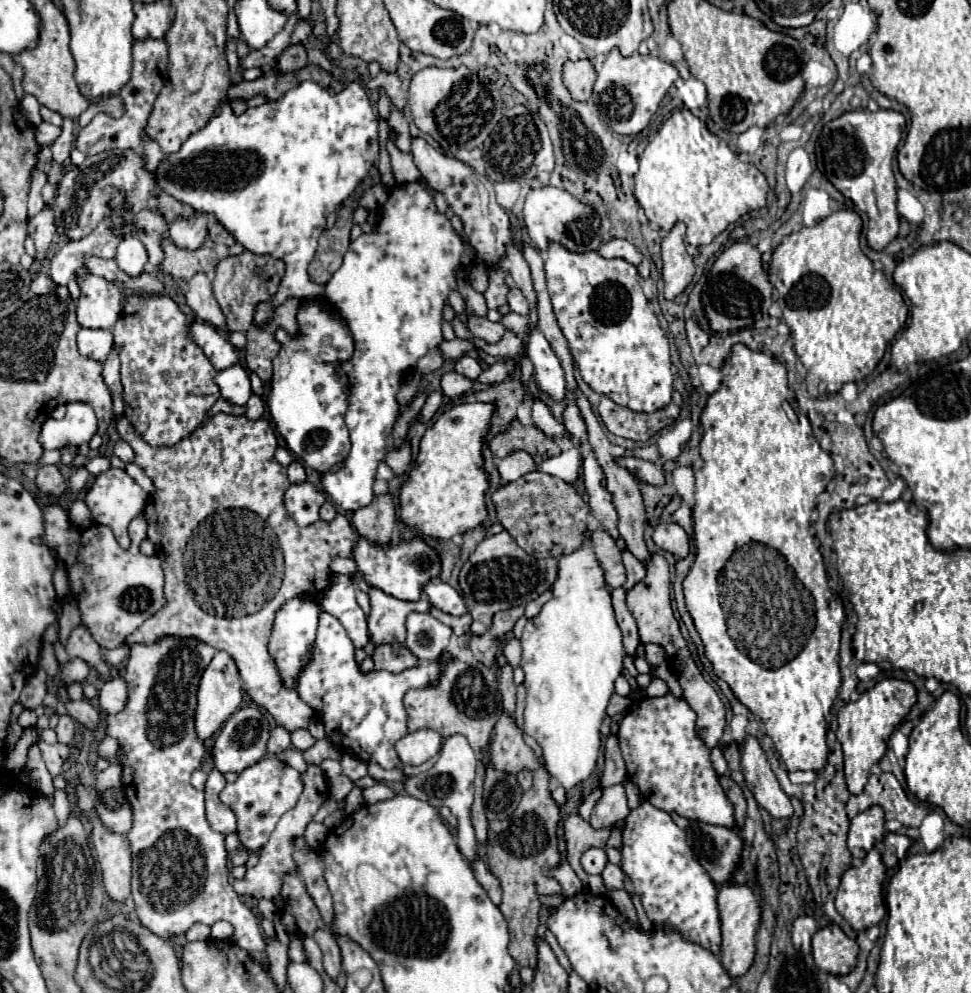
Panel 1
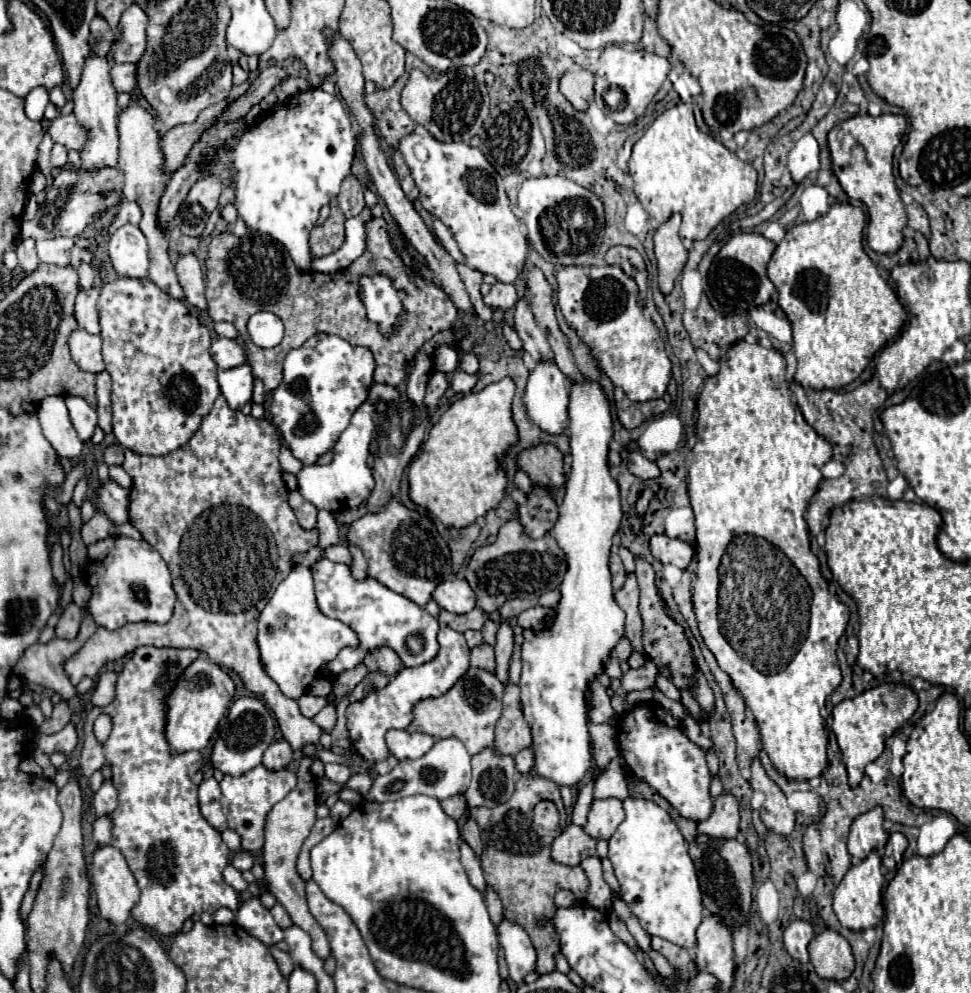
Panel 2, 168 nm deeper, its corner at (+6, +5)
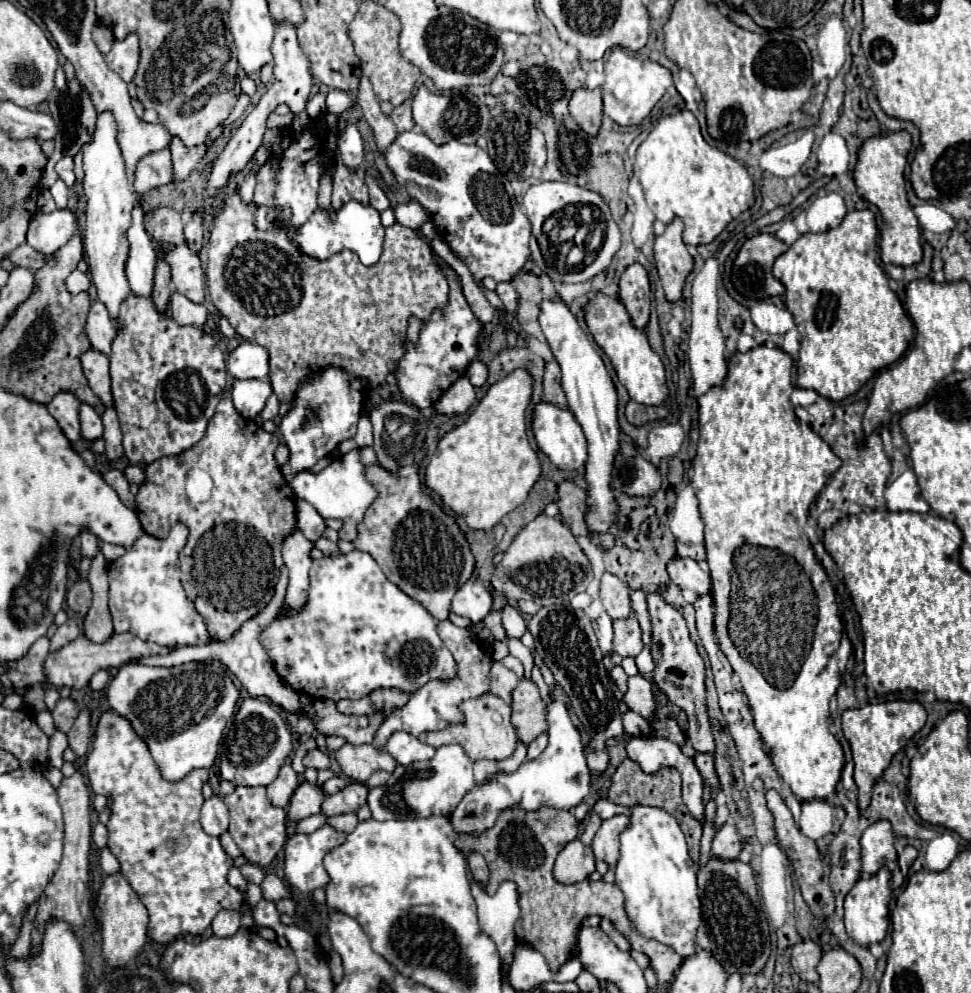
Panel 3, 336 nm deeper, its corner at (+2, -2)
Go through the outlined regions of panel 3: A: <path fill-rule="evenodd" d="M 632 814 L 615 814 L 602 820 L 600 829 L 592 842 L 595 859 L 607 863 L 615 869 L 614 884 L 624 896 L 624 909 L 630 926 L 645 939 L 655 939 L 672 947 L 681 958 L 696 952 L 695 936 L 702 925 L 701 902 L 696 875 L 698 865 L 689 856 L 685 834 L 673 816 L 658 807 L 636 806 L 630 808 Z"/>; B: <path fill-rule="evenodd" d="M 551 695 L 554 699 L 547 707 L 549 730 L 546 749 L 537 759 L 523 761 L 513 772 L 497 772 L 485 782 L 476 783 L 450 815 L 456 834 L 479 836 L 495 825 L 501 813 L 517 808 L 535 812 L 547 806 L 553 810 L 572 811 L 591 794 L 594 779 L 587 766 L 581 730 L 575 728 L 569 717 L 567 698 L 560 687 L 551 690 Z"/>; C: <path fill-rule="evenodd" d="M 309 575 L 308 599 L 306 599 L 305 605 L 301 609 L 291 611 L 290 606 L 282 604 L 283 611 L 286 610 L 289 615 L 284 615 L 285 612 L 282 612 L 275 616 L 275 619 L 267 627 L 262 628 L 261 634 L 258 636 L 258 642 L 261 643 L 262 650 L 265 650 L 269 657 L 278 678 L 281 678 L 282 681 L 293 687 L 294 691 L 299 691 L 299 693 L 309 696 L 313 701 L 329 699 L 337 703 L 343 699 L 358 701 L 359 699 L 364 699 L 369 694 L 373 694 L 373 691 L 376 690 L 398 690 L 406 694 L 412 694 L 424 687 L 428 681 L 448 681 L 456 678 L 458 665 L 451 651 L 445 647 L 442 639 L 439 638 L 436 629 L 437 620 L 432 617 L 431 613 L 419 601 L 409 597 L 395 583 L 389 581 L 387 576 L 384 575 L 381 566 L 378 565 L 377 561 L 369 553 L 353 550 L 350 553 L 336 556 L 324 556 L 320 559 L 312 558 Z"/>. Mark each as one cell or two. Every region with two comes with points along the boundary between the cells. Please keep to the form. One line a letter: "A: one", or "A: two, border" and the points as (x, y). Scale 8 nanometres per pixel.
A: two, border (630, 816), (629, 825), (619, 835), (620, 857), (614, 868)
B: one
C: one

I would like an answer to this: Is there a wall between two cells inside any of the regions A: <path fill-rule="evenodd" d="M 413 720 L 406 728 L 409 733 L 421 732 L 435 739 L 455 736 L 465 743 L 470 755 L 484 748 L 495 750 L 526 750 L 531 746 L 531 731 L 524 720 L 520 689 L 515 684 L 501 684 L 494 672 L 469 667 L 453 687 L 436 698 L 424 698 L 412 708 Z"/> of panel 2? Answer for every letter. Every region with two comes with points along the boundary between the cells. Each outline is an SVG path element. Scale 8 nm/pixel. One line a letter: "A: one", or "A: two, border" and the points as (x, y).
A: two, border (505, 686), (502, 691), (501, 713), (495, 725), (492, 747)

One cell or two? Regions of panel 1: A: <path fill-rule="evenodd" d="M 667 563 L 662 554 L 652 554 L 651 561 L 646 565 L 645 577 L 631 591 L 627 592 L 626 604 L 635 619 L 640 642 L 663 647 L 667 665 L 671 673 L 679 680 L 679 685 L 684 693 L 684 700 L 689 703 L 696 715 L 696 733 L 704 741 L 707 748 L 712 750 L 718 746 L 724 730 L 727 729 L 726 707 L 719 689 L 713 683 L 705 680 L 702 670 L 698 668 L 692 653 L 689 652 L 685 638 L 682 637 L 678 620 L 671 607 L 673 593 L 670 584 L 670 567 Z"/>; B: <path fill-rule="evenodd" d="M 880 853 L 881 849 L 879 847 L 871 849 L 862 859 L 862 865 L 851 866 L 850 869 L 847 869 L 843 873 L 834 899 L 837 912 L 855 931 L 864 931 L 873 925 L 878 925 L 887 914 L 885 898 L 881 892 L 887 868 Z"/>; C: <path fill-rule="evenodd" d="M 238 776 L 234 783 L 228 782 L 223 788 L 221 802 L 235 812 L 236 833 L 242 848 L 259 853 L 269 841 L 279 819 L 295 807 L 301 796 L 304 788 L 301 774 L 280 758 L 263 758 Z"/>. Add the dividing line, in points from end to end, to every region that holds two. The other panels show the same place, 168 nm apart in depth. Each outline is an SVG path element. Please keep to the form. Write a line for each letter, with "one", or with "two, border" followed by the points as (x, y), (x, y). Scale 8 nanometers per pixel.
A: one
B: one
C: one

